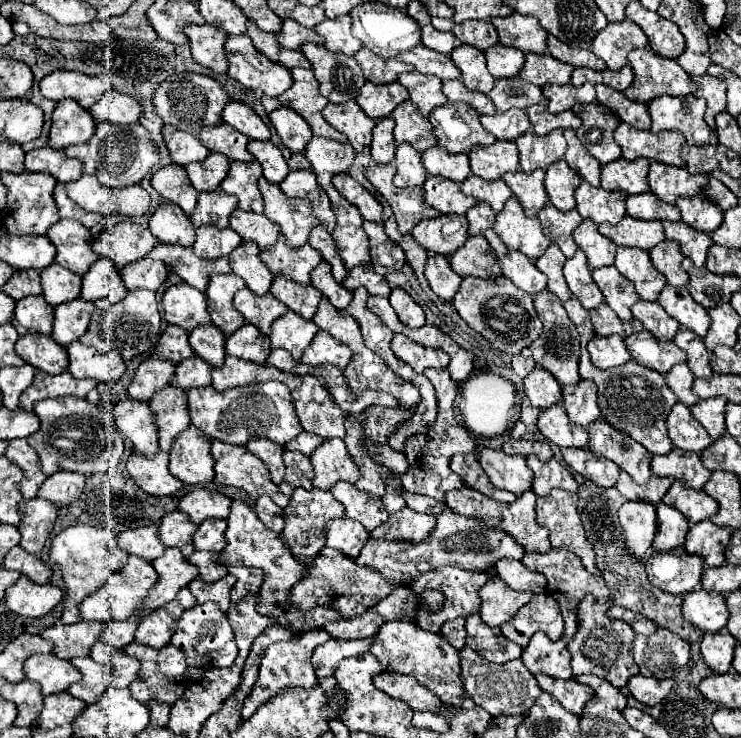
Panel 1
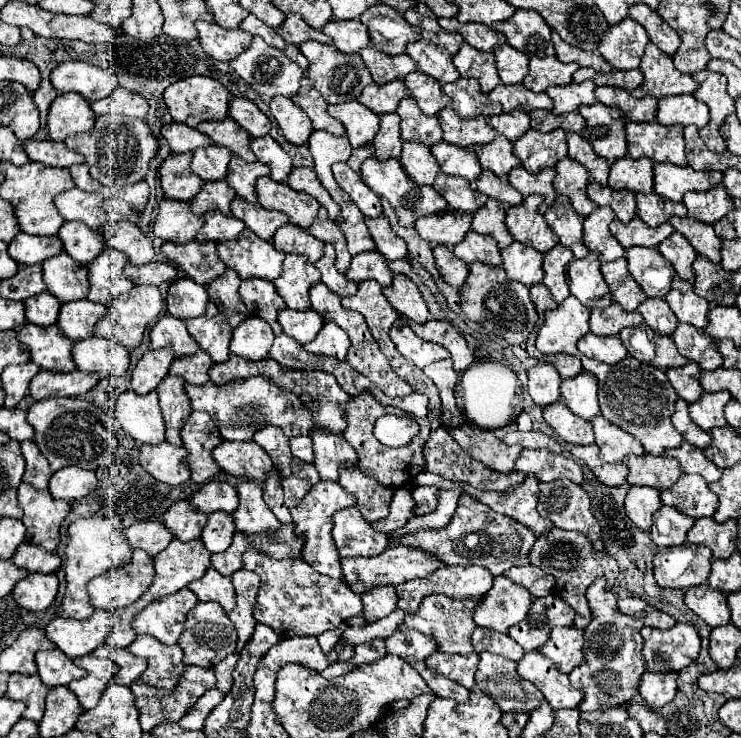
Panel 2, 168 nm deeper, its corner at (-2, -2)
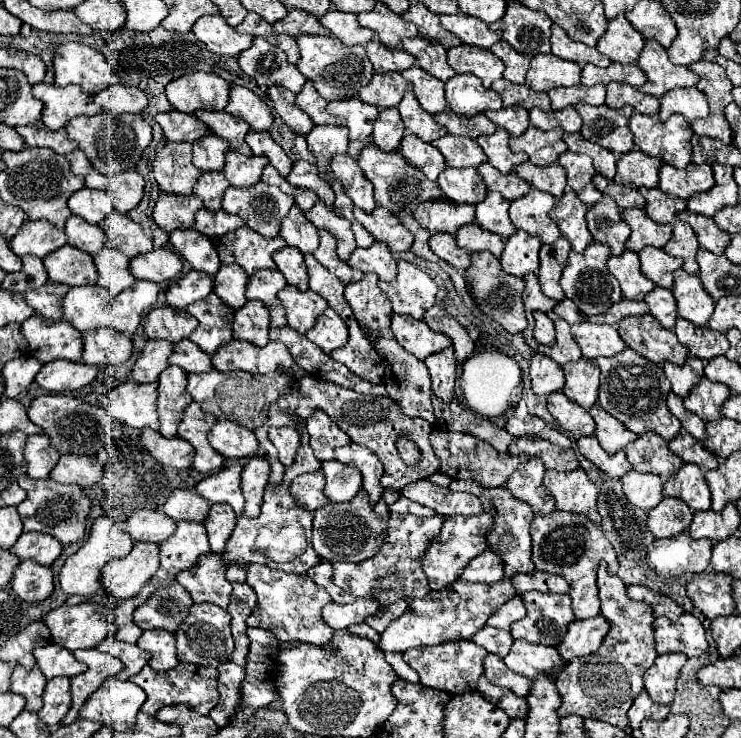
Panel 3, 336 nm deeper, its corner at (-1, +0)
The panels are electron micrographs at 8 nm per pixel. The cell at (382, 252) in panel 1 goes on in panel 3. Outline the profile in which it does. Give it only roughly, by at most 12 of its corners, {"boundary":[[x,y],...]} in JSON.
{"boundary":[[383,207],[355,209],[355,219],[387,243],[391,253],[409,251],[413,235]]}

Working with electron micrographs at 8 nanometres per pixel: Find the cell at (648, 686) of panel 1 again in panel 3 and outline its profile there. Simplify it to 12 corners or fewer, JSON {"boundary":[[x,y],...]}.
{"boundary":[[659,655],[645,671],[645,691],[671,705],[675,681],[687,657]]}

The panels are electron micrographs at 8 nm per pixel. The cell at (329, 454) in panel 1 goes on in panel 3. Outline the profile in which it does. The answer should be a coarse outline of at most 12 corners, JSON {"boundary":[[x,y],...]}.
{"boundary":[[315,411],[307,419],[311,449],[319,461],[351,439],[331,417]]}

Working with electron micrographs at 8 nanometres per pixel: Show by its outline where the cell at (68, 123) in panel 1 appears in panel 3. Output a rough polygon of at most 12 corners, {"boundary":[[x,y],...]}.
{"boundary":[[33,85],[43,123],[63,129],[101,107],[79,85]]}

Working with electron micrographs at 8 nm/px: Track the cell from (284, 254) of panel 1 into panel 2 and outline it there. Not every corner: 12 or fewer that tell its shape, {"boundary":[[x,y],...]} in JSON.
{"boundary":[[294,223],[278,227],[272,243],[284,253],[322,257],[322,241]]}

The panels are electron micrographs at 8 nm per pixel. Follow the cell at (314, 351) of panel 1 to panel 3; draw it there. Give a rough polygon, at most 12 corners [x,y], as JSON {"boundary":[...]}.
{"boundary":[[325,309],[307,339],[331,353],[347,343],[347,325]]}

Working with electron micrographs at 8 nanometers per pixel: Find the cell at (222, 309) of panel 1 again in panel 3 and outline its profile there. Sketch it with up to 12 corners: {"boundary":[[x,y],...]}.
{"boundary":[[223,265],[213,293],[233,311],[247,303],[247,273]]}

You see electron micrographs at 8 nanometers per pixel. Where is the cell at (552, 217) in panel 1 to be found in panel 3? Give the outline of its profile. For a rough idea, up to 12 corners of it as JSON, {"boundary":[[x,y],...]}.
{"boundary":[[571,189],[549,211],[561,235],[581,253],[593,241],[587,207]]}

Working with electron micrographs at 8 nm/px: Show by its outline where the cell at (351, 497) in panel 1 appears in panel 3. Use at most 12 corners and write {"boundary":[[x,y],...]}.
{"boundary":[[357,443],[335,449],[337,461],[361,471],[369,503],[381,499],[381,461]]}

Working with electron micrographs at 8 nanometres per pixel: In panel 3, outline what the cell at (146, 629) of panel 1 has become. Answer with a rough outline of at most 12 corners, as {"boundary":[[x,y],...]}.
{"boundary":[[173,583],[141,605],[141,629],[175,633],[193,599]]}

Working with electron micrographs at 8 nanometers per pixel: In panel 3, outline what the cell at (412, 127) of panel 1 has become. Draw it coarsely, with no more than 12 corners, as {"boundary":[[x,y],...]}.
{"boundary":[[405,93],[399,113],[407,133],[431,143],[447,129],[425,113],[415,93]]}

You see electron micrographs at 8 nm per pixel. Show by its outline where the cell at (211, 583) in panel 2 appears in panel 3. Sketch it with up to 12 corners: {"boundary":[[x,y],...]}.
{"boundary":[[217,553],[179,573],[195,603],[229,607],[231,583]]}

